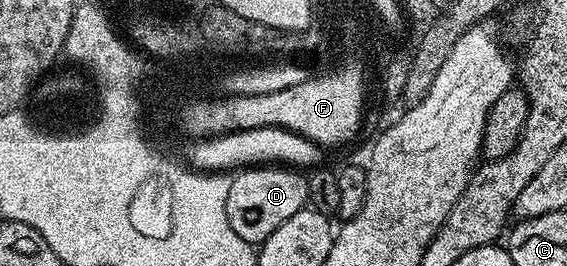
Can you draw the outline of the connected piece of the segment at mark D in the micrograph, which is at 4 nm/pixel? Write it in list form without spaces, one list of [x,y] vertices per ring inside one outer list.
[[[247,166],[232,179],[227,199],[229,226],[253,246],[262,244],[281,222],[293,218],[307,203],[307,176],[290,166]]]

